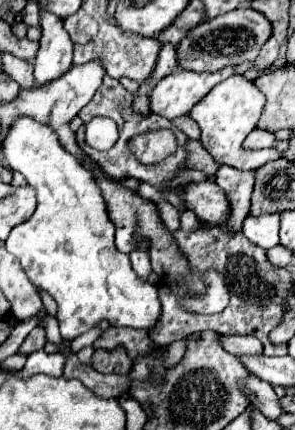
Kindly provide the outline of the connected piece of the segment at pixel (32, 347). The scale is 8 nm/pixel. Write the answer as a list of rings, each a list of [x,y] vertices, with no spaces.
[[[36,327],[34,331],[30,331],[30,335],[24,339],[24,343],[20,345],[18,353],[22,355],[30,355],[38,349],[42,349],[46,345],[46,331],[42,331],[42,327]]]

